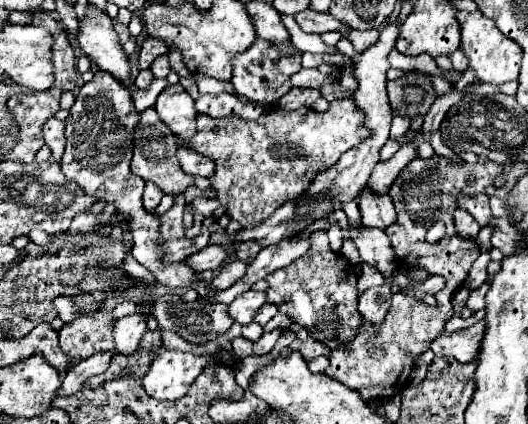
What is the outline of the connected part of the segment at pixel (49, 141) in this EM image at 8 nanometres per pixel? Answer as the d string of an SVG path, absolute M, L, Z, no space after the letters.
M51 117L49 121L45 121L43 139L45 139L45 145L51 149L53 159L59 161L65 151L65 123L57 117Z

